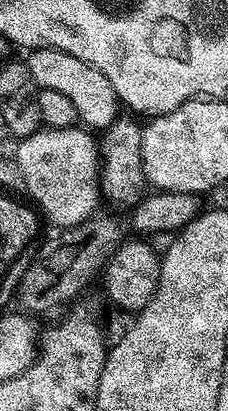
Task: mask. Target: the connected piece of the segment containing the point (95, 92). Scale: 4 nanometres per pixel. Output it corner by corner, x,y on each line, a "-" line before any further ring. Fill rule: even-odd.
36,47
26,56
25,62
29,73
33,73
33,81
40,91
54,89
62,93
67,100
73,101
80,120
88,128
106,129
114,125
120,118
121,104
117,93
113,93
113,85
105,78
105,73
93,69
93,65
85,65
85,61
77,61
77,57
69,57
69,53
61,53
61,49

